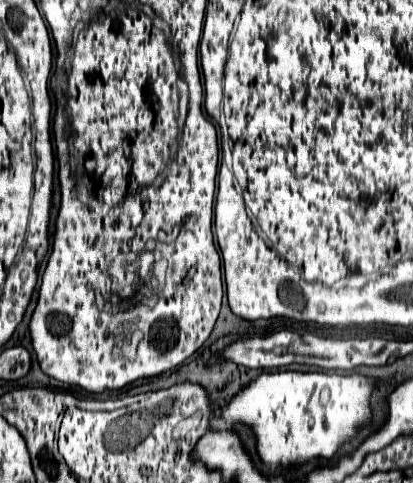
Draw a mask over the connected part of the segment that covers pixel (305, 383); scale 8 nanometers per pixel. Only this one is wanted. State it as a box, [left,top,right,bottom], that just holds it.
[222,373,374,467]

